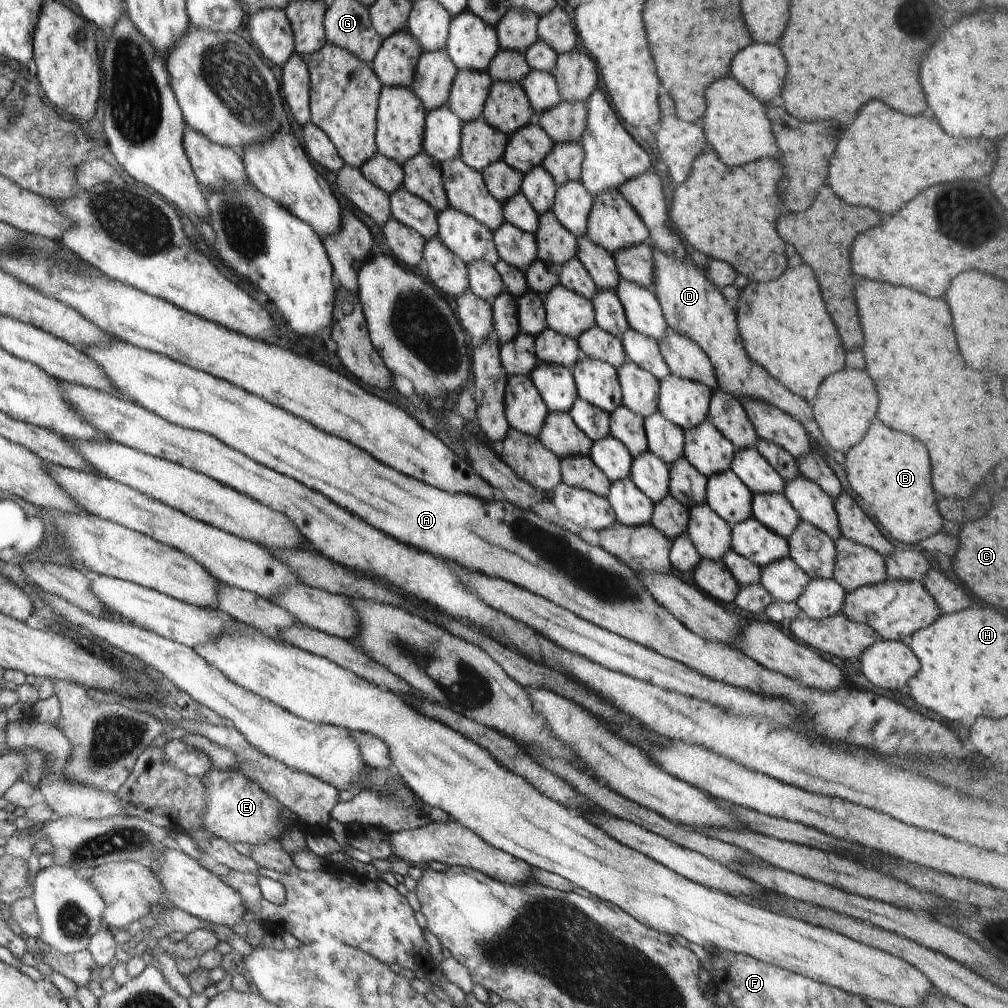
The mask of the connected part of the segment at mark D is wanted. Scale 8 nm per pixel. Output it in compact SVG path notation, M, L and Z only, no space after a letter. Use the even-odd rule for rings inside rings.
M652 248L655 266L655 278L652 290L661 306L667 325L676 332L689 336L706 353L715 370L718 388L728 391L736 398L758 399L793 416L807 430L809 436L816 440L816 448L820 448L838 464L844 462L844 454L830 450L822 441L823 436L813 415L811 404L801 396L789 391L779 380L756 364L743 346L743 338L737 327L737 314L726 303L726 299L708 277L706 272L697 267L688 257L677 259L668 256L664 251Z

